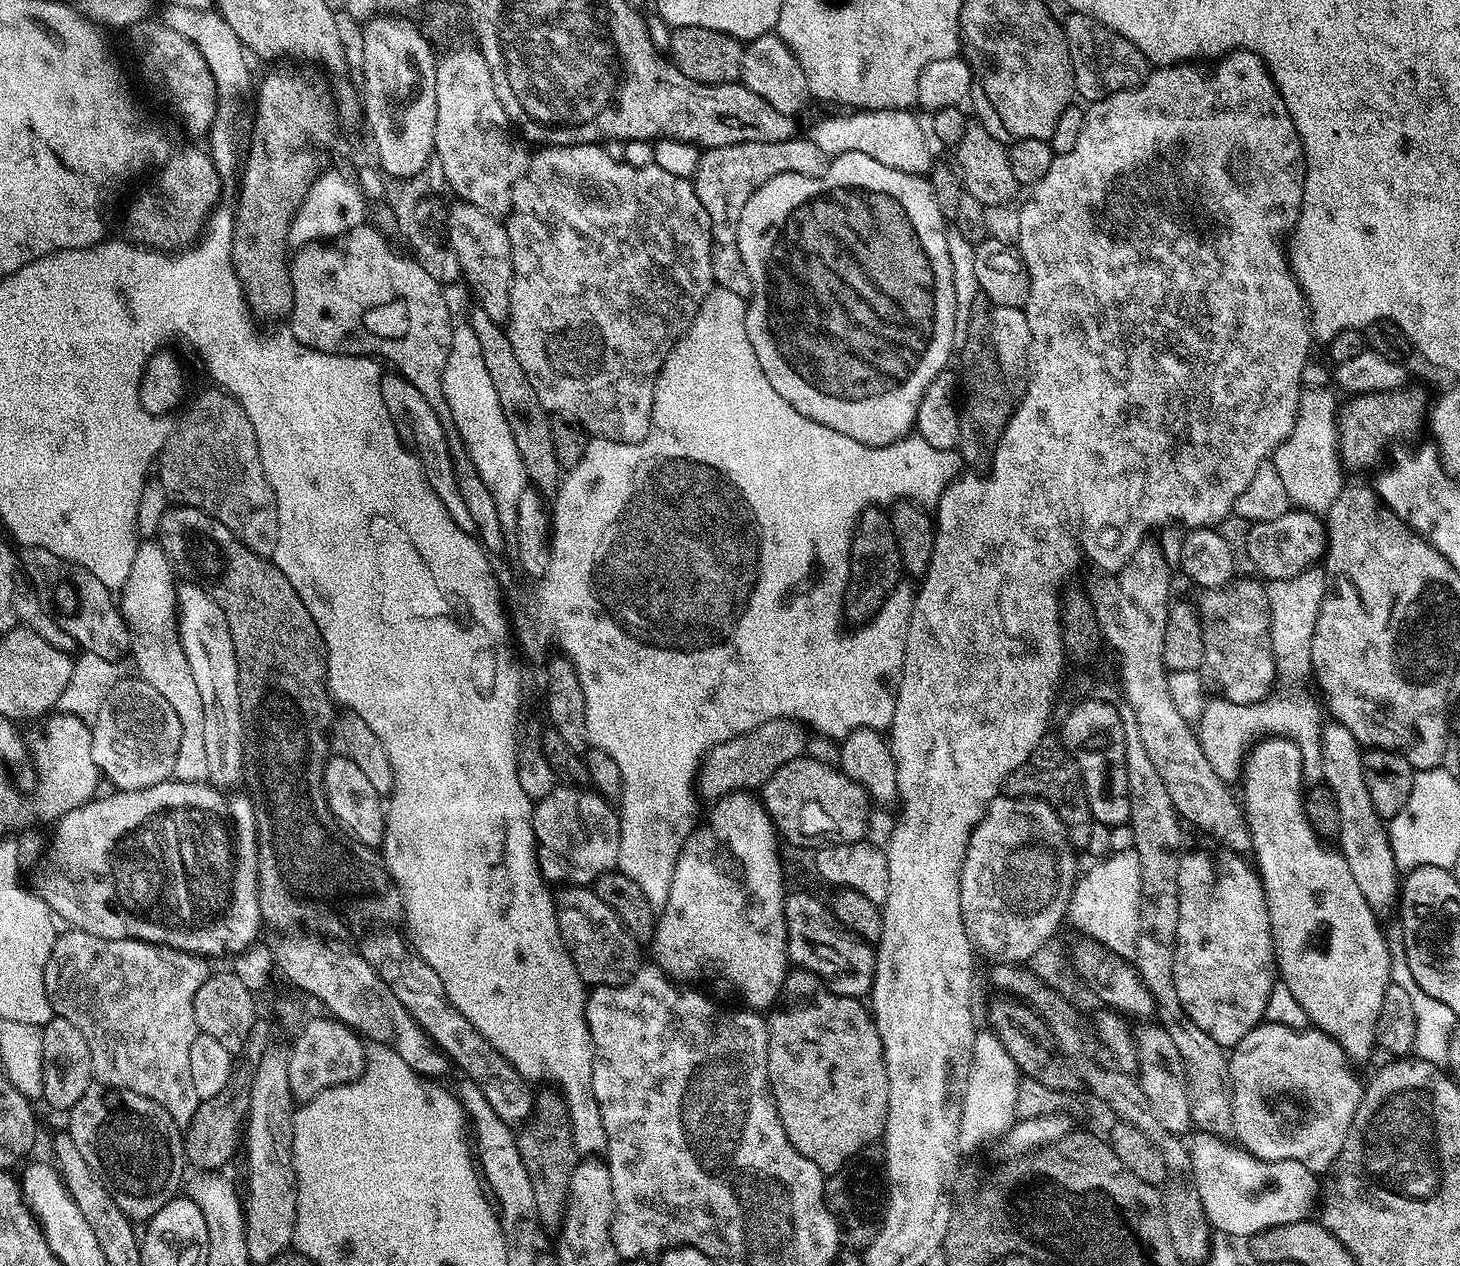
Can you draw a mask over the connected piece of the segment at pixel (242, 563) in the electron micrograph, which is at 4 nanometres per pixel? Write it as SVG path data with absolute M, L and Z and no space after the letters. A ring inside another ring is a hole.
M177 503L176 508L168 508L160 516L160 526L158 525L158 543L172 561L173 569L177 573L185 572L189 581L201 584L206 591L222 606L222 614L226 614L226 622L230 626L230 638L234 638L234 654L238 658L238 682L240 683L240 705L244 711L244 738L247 744L247 755L244 757L243 779L248 780L247 791L250 799L256 805L256 841L258 842L258 898L260 899L260 918L265 925L272 928L284 928L280 930L296 930L299 924L305 924L305 929L311 930L316 934L324 932L356 932L359 928L364 928L367 924L376 924L381 920L381 925L388 926L391 920L401 919L402 916L402 897L400 889L396 887L392 876L385 867L383 857L377 849L367 848L358 839L353 839L351 835L342 827L341 821L333 816L328 809L328 798L322 787L324 782L324 770L326 761L330 755L328 749L328 727L332 724L332 708L334 701L328 695L328 655L324 653L324 639L314 622L314 618L306 610L306 606L298 598L294 586L278 570L278 566L273 564L271 559L258 555L254 550L250 550L243 544L232 531L222 522L218 522L209 512L203 512L192 504Z

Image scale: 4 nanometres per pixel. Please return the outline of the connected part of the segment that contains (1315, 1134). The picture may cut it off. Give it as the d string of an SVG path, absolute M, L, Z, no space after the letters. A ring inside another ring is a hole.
M1261 1022L1257 1028L1250 1030L1250 1034L1246 1034L1246 1038L1242 1038L1242 1042L1238 1042L1235 1048L1231 1049L1228 1065L1232 1075L1232 1132L1234 1136L1237 1136L1236 1140L1239 1146L1250 1155L1262 1160L1293 1159L1294 1162L1302 1163L1312 1172L1327 1173L1332 1163L1338 1158L1338 1150L1342 1150L1342 1142L1346 1142L1346 1134L1354 1122L1354 1114L1358 1110L1362 1095L1362 1080L1356 1077L1357 1069L1342 1050L1342 1046L1338 1042L1334 1042L1332 1036L1311 1026L1298 1029Z

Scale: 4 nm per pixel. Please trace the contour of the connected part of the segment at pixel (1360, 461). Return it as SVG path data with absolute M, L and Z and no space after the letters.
M1405 386L1394 392L1362 392L1351 397L1348 405L1338 412L1338 443L1340 446L1340 463L1345 469L1368 468L1380 456L1387 440L1400 440L1403 436L1412 436L1423 425L1430 408L1430 399L1420 388Z

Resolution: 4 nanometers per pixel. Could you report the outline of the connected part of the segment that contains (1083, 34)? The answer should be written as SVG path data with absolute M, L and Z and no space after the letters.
M1072 12L1063 21L1062 27L1064 36L1068 39L1068 49L1076 75L1076 91L1081 101L1095 102L1112 92L1137 88L1148 79L1150 65L1142 50L1138 50L1134 42L1122 38L1122 34L1118 34L1113 28L1107 28L1093 16L1081 12Z

